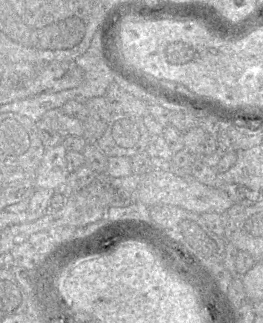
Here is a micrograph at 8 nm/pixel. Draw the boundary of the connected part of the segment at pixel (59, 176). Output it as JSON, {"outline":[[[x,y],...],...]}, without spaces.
{"outline":[[[59,144],[45,149],[45,153],[35,172],[35,188],[60,191],[69,175],[66,166],[66,148]]]}

